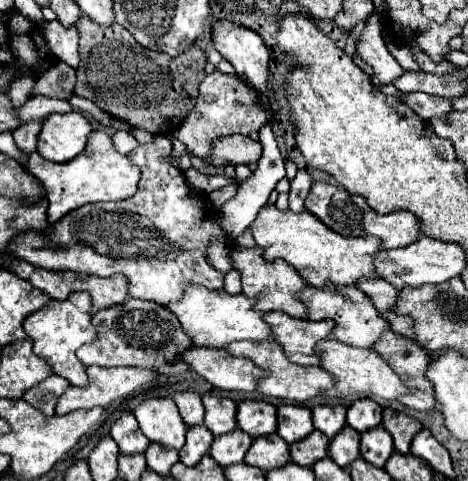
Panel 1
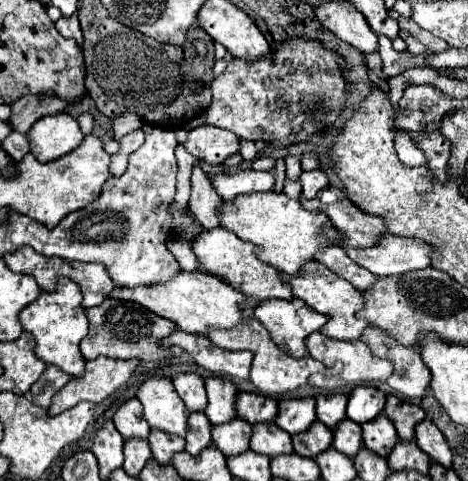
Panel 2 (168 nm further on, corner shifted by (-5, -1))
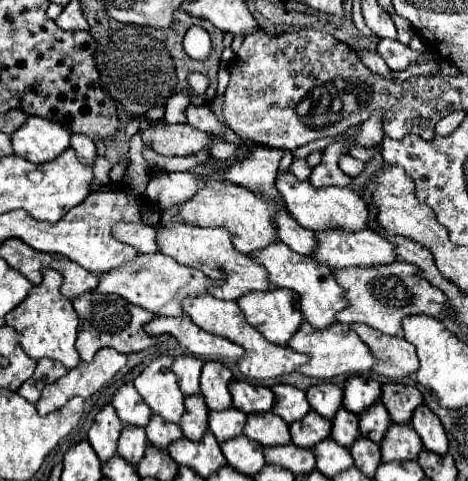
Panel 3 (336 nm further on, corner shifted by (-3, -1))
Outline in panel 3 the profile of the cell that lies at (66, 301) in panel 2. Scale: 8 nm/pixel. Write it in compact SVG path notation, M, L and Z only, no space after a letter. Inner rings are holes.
M44 269L42 283L28 293L28 299L24 299L24 303L20 303L16 309L8 313L6 323L18 331L18 339L26 355L30 355L32 359L42 359L42 357L56 359L66 369L72 369L78 367L80 363L80 355L74 347L78 337L80 317L74 311L72 301L60 293L60 285L62 285L62 275L56 269Z

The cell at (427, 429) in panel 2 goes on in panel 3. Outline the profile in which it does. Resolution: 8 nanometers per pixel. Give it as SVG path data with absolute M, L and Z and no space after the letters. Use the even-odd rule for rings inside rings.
M422 405L420 409L414 411L412 427L420 435L426 451L432 451L436 455L446 455L446 451L448 451L446 433L444 433L440 421L436 419L436 415L426 405Z

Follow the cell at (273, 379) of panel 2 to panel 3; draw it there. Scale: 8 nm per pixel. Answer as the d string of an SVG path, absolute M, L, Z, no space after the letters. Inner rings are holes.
M204 295L204 297L200 297L200 299L188 299L188 303L184 303L184 309L188 311L188 317L192 317L192 321L194 321L200 329L204 329L204 331L208 331L208 333L212 333L212 335L224 337L224 339L240 345L240 347L246 351L244 359L240 361L240 371L242 371L242 375L244 375L248 381L252 381L252 383L294 373L296 367L300 367L300 365L304 365L304 363L310 361L308 355L296 353L296 351L292 351L292 349L288 349L288 347L276 347L274 343L268 343L268 341L258 333L258 329L252 327L252 325L246 321L244 313L242 313L242 309L236 305L236 301L222 301L222 299L216 299L216 297L212 297L212 295Z

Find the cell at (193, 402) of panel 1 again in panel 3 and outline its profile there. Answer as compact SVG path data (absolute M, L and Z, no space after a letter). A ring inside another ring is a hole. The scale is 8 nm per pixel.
M180 355L174 365L172 371L178 375L178 383L180 383L180 391L184 395L198 395L200 393L200 369L202 369L202 361L192 357L192 355Z

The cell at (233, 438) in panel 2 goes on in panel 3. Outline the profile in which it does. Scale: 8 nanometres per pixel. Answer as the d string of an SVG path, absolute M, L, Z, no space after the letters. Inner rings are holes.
M234 407L230 411L212 411L208 415L208 429L214 433L218 443L224 443L242 435L244 425L246 425L246 415Z

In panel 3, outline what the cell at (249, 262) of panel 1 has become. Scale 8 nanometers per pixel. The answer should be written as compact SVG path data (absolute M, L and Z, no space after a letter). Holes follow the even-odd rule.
M176 225L176 227L160 227L158 233L158 245L160 253L170 255L178 263L186 267L200 269L206 277L218 281L216 287L212 287L212 295L218 299L238 301L240 297L252 293L252 291L268 291L268 271L254 261L248 255L242 255L234 249L230 241L230 233L224 227L190 227L190 225Z

